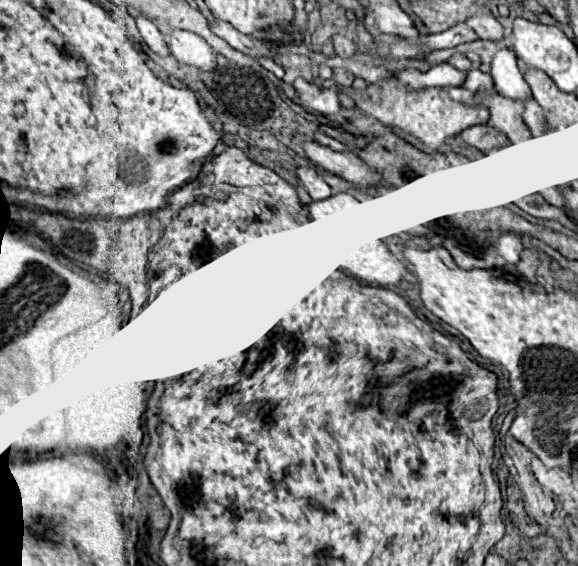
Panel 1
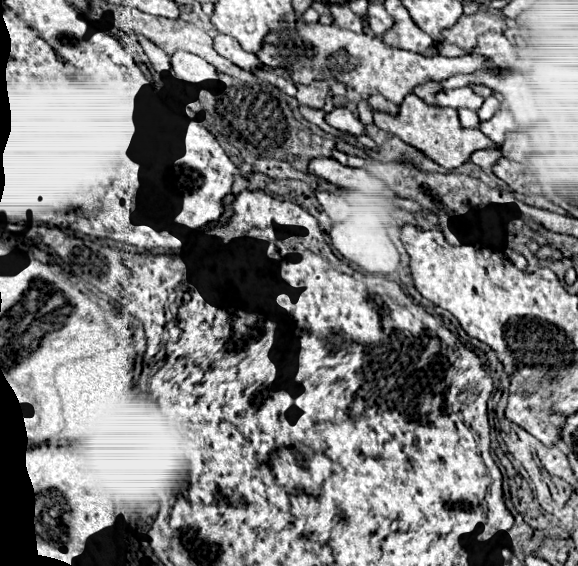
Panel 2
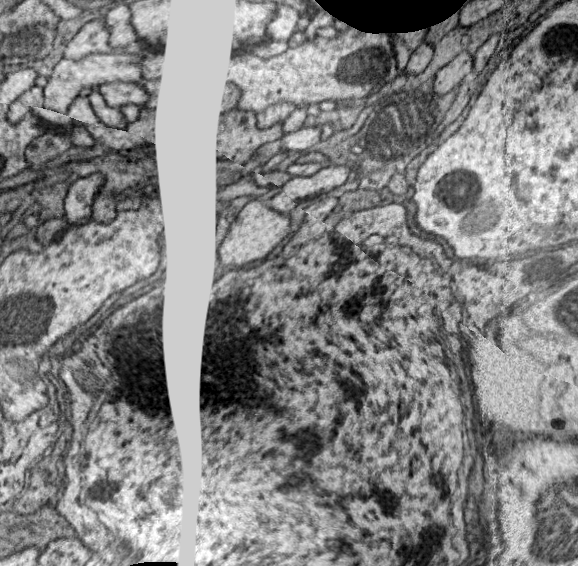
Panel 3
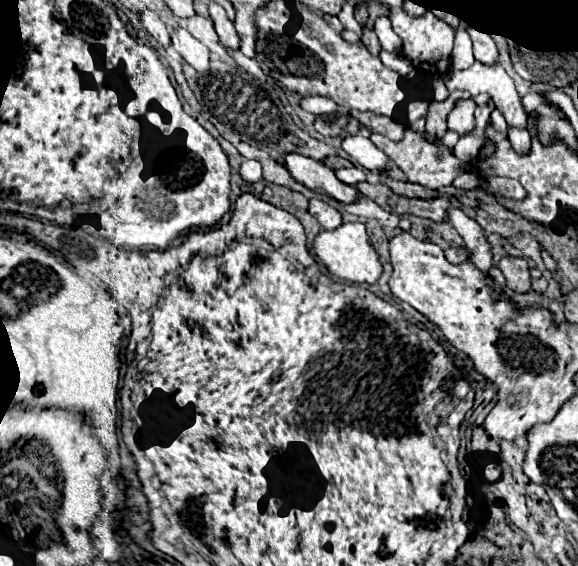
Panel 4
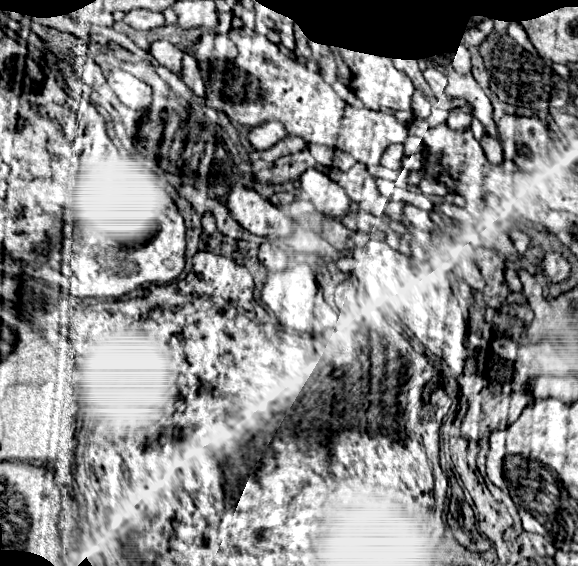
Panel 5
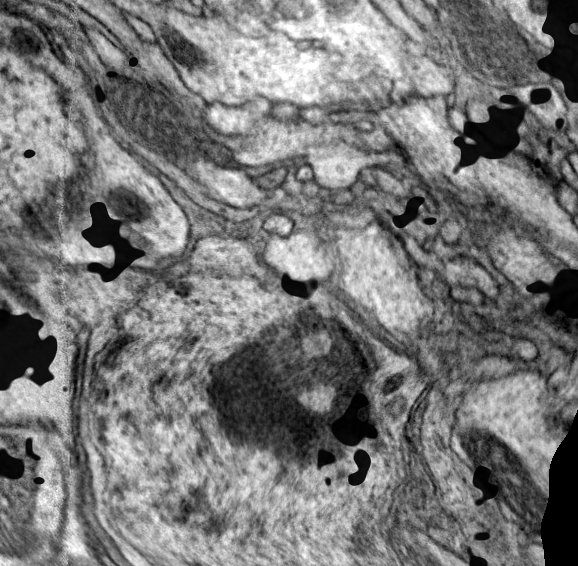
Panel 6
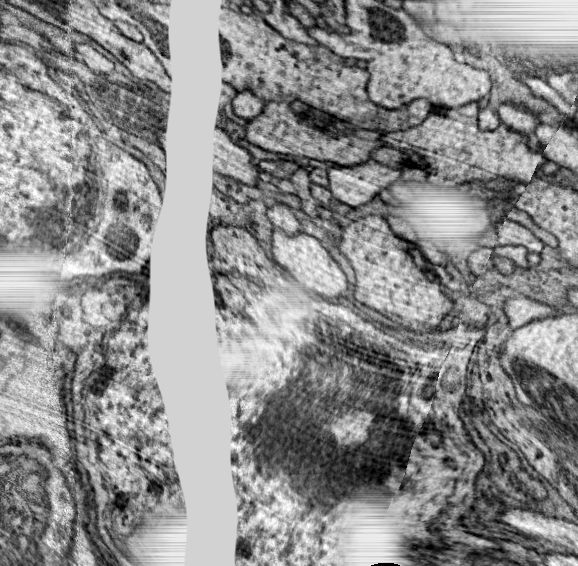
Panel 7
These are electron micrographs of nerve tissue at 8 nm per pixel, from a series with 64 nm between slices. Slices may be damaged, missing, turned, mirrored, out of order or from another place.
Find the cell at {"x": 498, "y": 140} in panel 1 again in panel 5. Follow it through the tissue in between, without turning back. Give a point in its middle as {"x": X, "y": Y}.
{"x": 429, "y": 186}

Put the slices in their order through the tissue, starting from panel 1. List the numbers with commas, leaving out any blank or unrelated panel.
1, 2, 3, 4, 5, 6, 7

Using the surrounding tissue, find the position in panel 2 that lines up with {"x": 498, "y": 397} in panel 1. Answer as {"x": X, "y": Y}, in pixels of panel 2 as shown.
{"x": 489, "y": 376}

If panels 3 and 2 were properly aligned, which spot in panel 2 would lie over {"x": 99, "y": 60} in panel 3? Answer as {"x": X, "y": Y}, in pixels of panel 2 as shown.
{"x": 483, "y": 61}

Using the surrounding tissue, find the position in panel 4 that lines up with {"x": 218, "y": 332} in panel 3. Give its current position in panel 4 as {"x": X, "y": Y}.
{"x": 370, "y": 343}

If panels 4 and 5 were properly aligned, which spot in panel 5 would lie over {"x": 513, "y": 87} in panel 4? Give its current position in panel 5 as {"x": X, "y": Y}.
{"x": 492, "y": 105}

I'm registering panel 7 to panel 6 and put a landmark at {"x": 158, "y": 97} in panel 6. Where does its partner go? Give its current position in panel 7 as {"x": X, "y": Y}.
{"x": 145, "y": 92}

